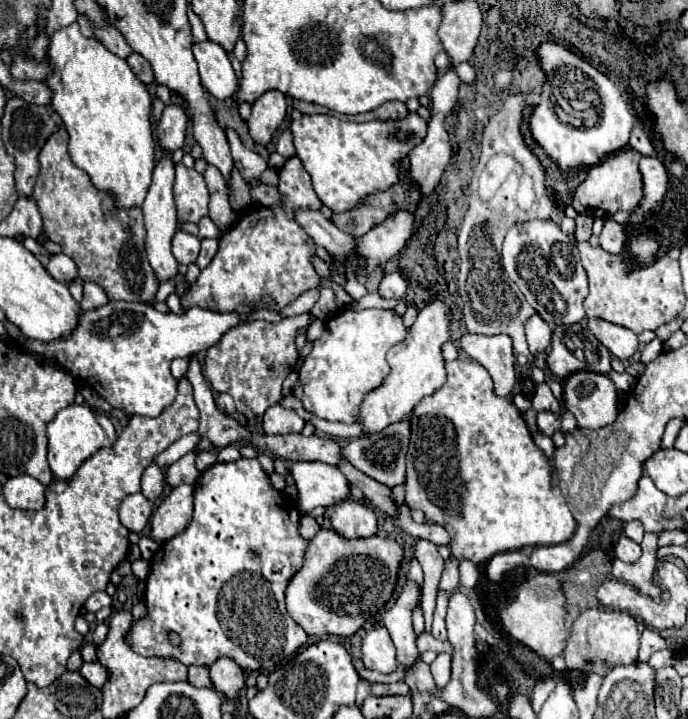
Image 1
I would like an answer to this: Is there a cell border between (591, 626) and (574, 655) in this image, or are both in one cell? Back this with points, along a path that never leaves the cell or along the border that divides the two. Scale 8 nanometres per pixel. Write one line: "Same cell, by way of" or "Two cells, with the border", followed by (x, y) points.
Same cell, by way of (591, 651)

